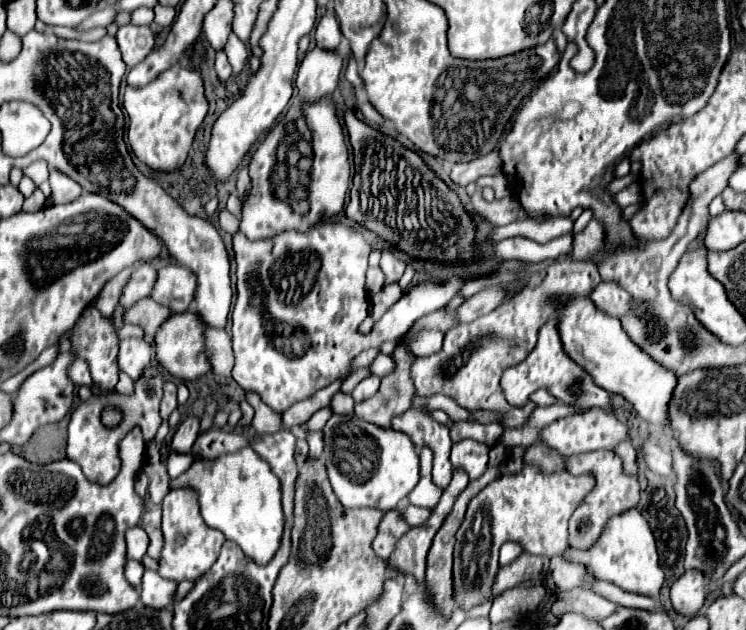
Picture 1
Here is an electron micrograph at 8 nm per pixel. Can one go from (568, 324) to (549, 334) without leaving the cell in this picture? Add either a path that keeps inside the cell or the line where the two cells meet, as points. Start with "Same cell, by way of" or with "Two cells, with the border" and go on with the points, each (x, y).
Two cells, with the border (557, 316), (559, 332), (565, 352), (593, 377), (595, 384), (599, 388), (603, 388), (603, 390), (609, 393)

